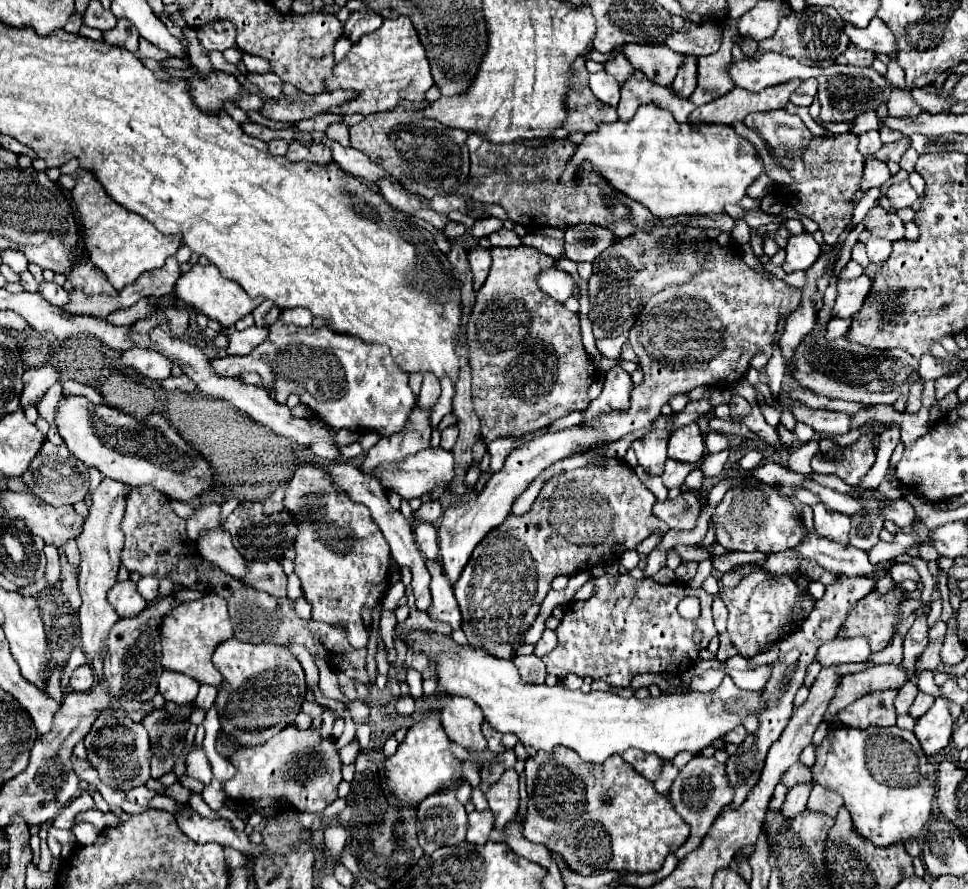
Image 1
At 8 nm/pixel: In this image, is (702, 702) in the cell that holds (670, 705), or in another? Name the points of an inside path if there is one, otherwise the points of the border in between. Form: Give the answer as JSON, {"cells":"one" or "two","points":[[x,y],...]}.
{"cells":"one","points":[[686,715]]}

